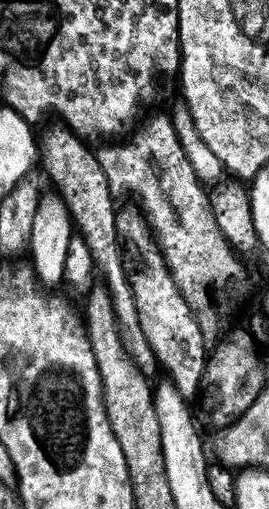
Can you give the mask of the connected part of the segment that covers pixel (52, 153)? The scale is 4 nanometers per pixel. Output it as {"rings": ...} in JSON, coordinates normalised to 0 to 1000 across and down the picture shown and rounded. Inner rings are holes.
{"rings":[[[260,255],[230,257],[175,259],[152,267],[152,330],[160,322],[178,350],[219,367],[208,371],[249,399],[275,446],[323,472],[364,532],[383,532],[383,542],[398,548],[390,558],[413,572],[472,686],[487,699],[502,701],[524,692],[550,692],[561,674],[517,639],[509,599],[457,521],[457,489],[428,442],[435,393],[409,381],[405,352],[394,350],[390,334],[375,330],[357,301],[338,291],[323,293],[309,285],[320,281],[283,261]]]}

